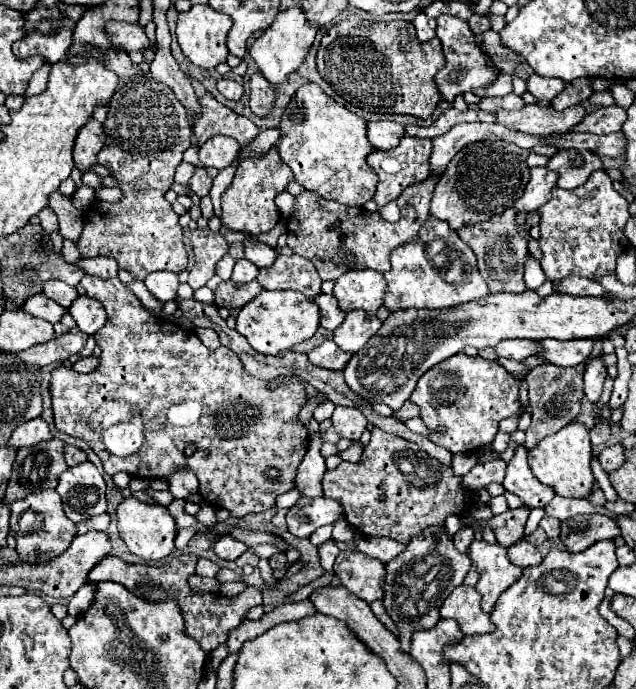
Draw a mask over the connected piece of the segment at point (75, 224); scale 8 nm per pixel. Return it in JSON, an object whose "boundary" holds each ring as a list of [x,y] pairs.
{"boundary":[[[56,190],[50,194],[49,206],[57,214],[61,236],[77,241],[83,229],[83,218],[82,213],[73,206],[71,199]]]}

